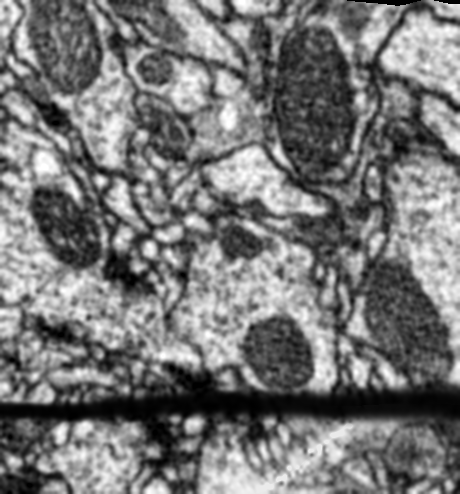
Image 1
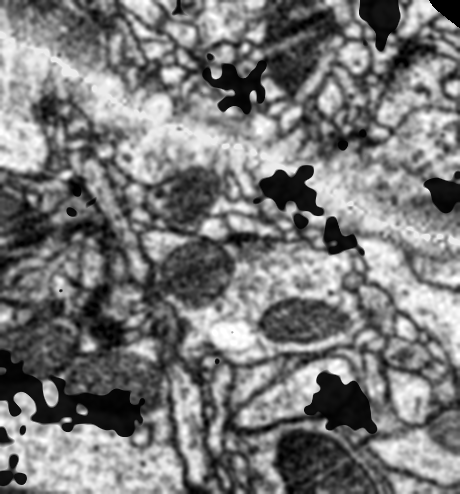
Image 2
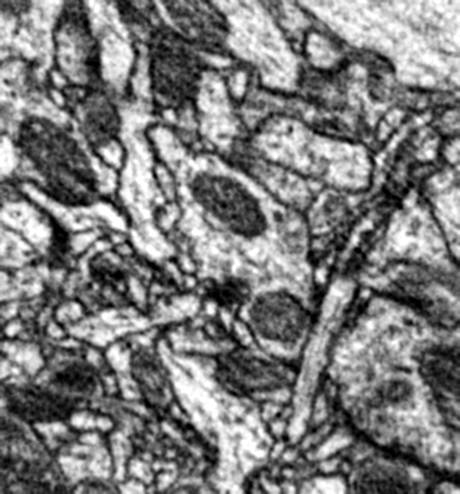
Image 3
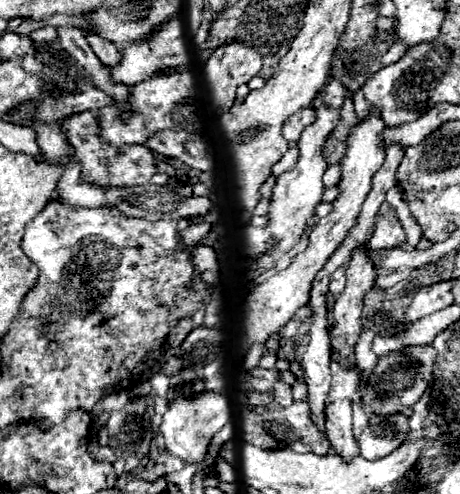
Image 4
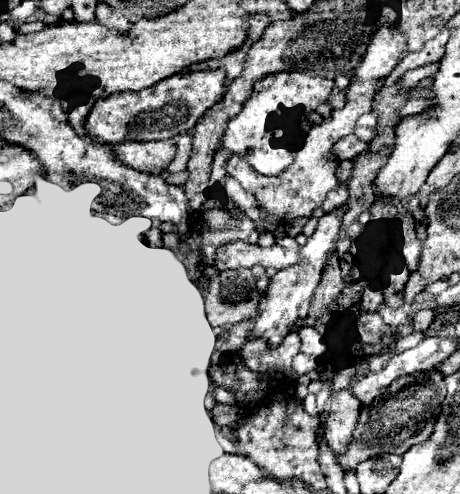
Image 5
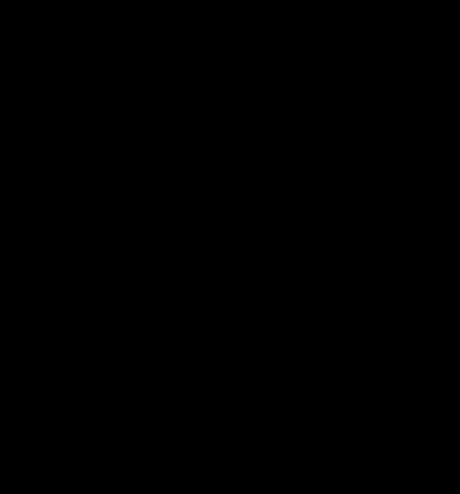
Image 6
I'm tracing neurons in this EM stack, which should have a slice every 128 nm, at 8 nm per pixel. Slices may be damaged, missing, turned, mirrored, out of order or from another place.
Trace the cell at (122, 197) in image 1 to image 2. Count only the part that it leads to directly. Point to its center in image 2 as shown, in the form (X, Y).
(455, 274)

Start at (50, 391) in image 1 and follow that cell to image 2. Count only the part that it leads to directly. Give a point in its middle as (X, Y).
(328, 100)

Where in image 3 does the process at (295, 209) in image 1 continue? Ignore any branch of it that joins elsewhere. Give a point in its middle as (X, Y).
(342, 165)

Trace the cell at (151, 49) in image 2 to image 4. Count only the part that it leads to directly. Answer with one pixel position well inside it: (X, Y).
(345, 381)

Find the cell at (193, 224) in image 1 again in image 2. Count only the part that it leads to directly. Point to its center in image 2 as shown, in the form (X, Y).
(373, 299)

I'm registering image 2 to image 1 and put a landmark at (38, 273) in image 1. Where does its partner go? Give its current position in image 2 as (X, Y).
(410, 162)

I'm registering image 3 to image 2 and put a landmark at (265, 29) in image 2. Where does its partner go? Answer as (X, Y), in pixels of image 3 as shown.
(54, 427)

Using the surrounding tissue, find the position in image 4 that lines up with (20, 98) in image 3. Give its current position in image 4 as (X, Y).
(449, 34)

